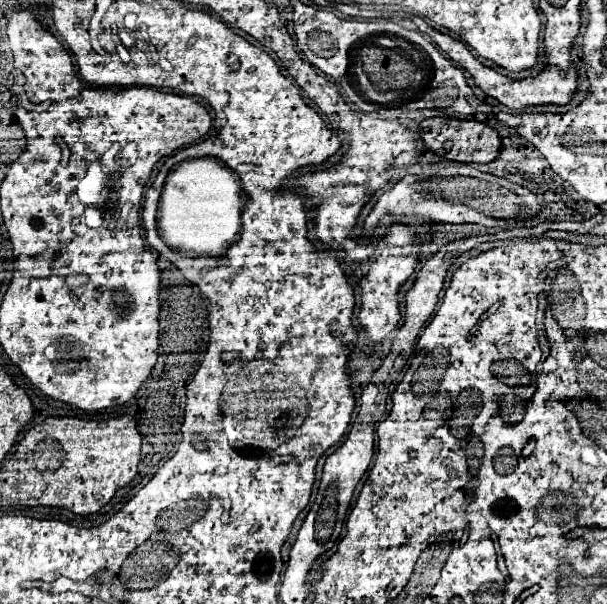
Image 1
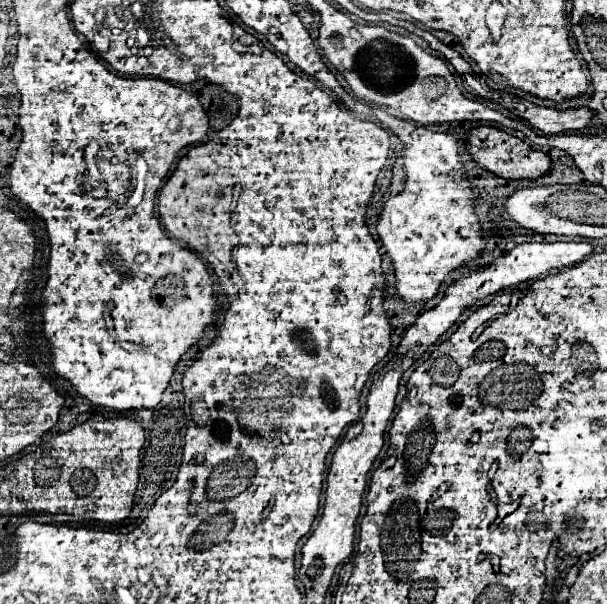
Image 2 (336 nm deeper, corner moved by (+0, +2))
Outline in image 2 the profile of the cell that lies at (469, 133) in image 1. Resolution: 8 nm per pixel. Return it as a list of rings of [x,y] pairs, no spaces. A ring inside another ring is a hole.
[[[475,127],[471,129],[471,137],[467,139],[467,151],[473,155],[473,159],[477,159],[477,163],[495,173],[497,177],[503,179],[539,179],[543,175],[547,175],[551,171],[551,157],[543,151],[535,151],[533,147],[529,147],[525,141],[503,133],[495,127]]]

